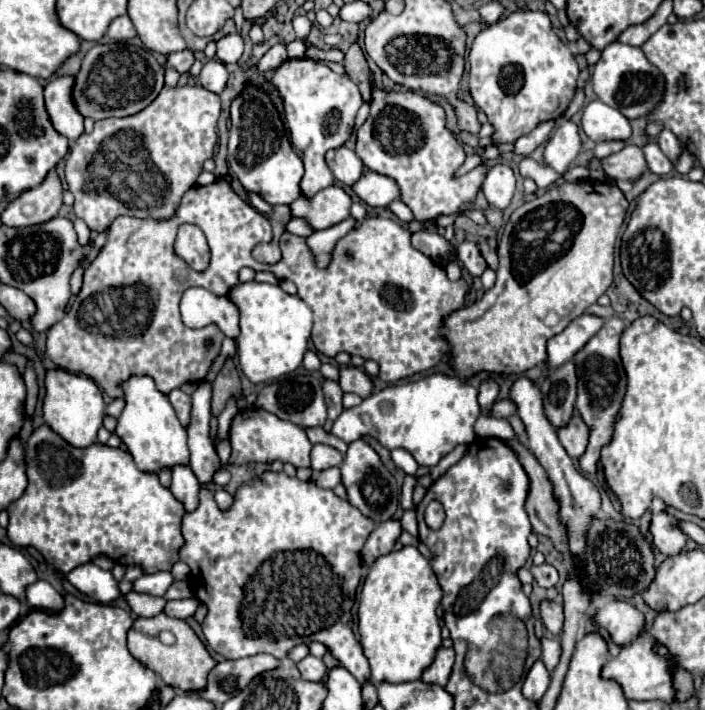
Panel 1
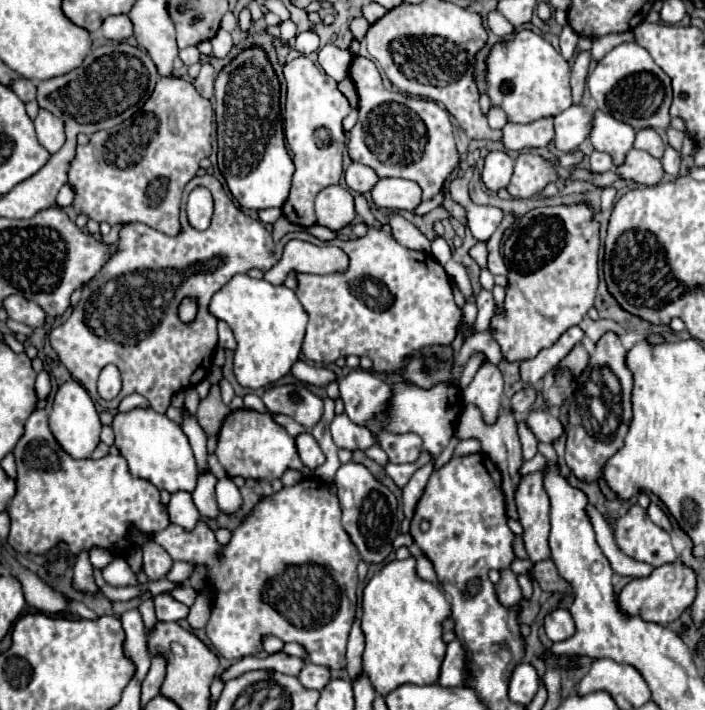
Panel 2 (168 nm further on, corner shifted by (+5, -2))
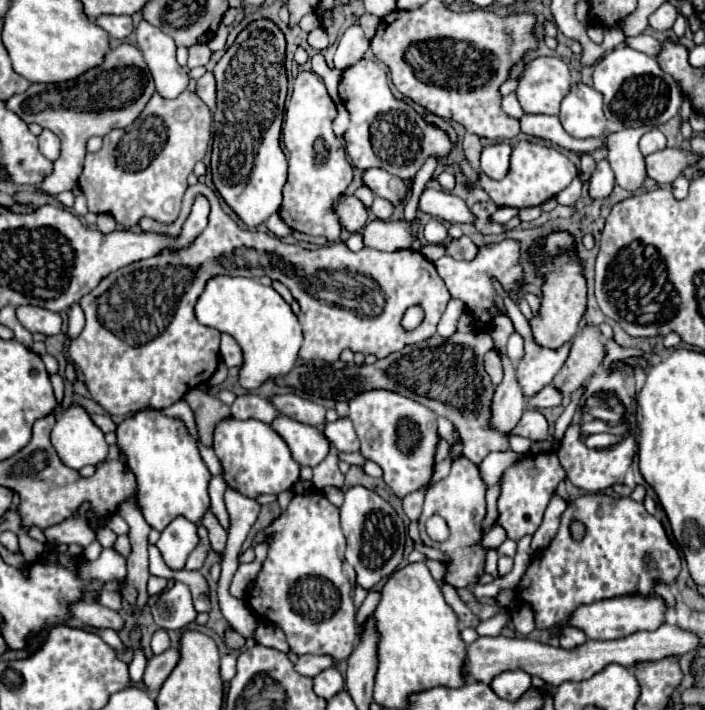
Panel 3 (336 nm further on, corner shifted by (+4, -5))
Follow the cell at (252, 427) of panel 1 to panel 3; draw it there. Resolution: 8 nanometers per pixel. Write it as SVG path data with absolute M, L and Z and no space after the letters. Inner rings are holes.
M223 419L215 427L215 443L213 449L223 465L223 479L235 491L245 497L257 499L265 493L281 493L289 491L299 479L299 463L291 457L287 443L271 429L271 425L255 421L255 419Z

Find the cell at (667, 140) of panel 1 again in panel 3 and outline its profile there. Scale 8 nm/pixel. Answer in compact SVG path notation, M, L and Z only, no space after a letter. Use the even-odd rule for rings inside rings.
M681 175L681 177L677 177L677 179L671 183L671 187L673 187L675 199L685 199L685 197L687 197L687 191L689 191L689 181L687 181L685 175Z

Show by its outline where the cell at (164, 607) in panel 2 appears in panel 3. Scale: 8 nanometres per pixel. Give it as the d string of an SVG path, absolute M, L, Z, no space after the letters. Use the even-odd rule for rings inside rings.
M175 583L171 589L163 591L157 603L151 607L153 619L163 629L181 629L195 621L197 611L191 601L189 587L183 583Z

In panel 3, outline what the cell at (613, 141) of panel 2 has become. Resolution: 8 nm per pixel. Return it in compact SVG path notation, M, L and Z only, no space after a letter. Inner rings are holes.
M641 127L641 129L623 129L605 135L605 143L609 149L609 163L615 171L615 181L619 187L627 191L641 189L647 179L645 157L637 145L643 133L645 131Z

